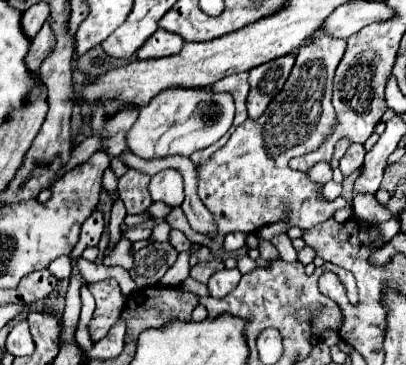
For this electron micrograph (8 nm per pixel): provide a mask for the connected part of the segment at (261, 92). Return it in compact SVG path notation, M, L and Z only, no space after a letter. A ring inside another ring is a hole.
M288 54L288 56L280 56L280 58L272 60L272 62L264 62L248 72L250 92L248 92L246 106L248 106L250 118L258 118L266 110L270 100L284 86L292 66L294 66L294 56Z

